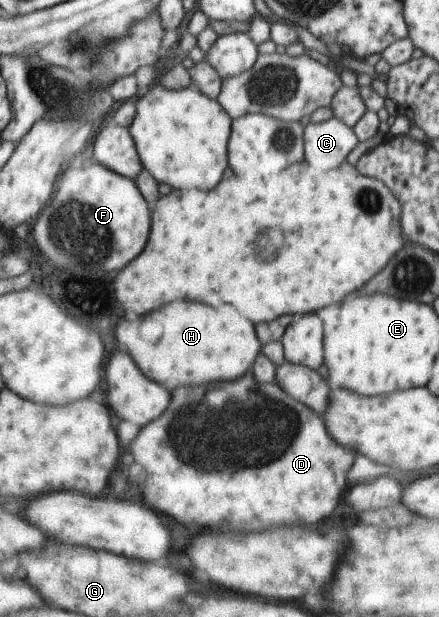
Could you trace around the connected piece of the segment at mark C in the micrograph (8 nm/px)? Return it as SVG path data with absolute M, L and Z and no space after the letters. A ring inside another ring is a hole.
M337 117L308 123L304 131L307 164L318 172L338 168L345 156L357 146L353 129Z

